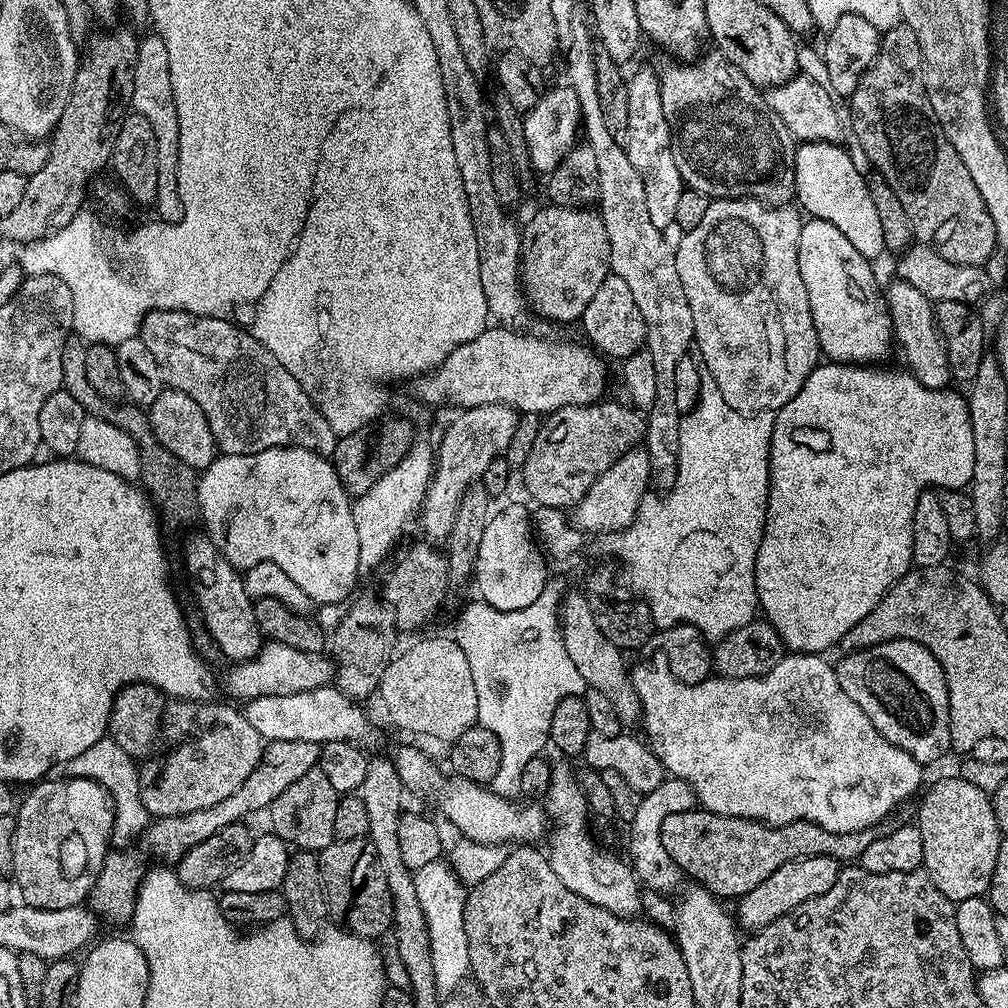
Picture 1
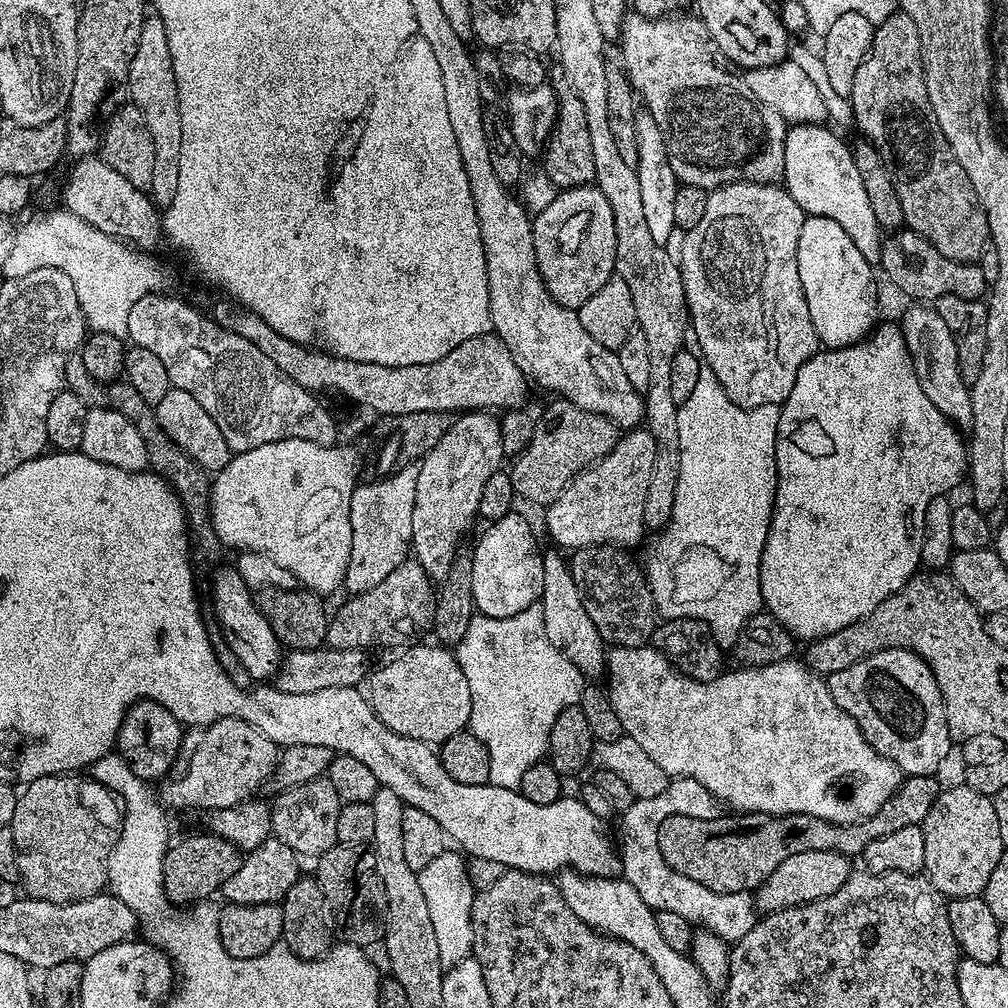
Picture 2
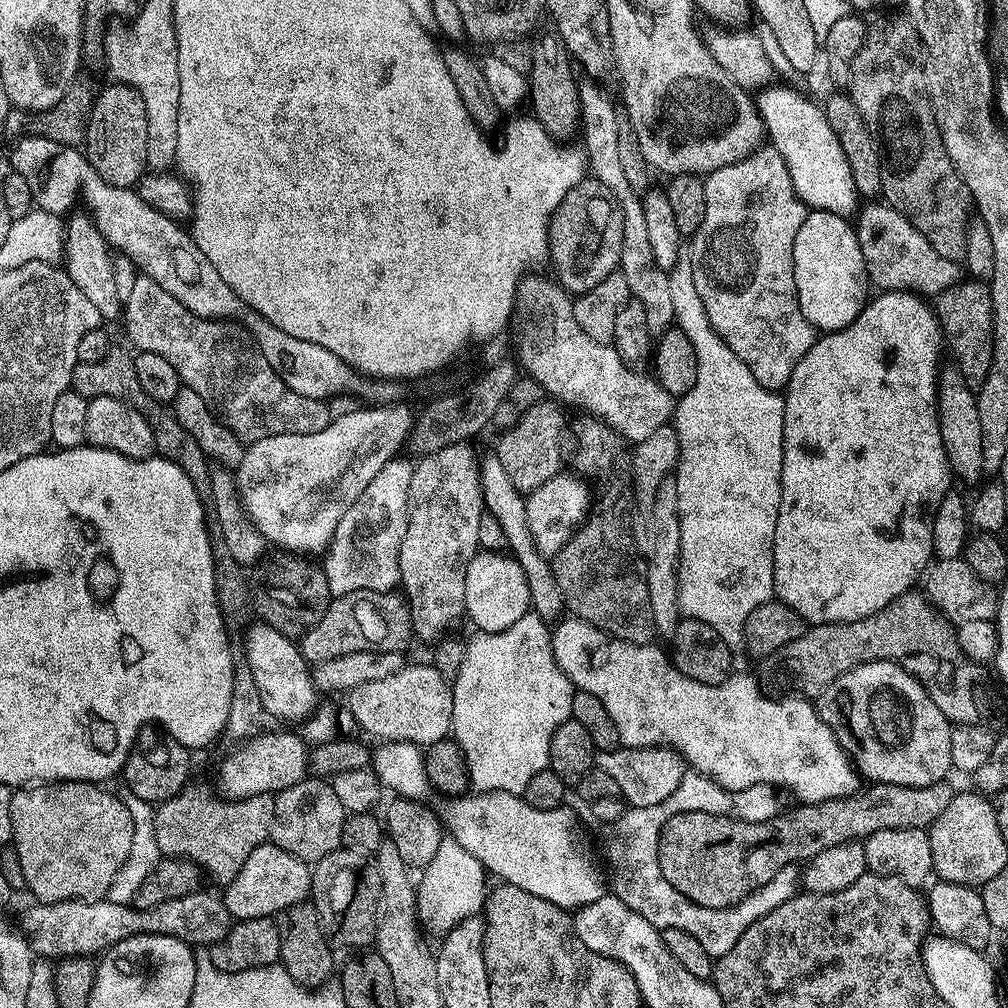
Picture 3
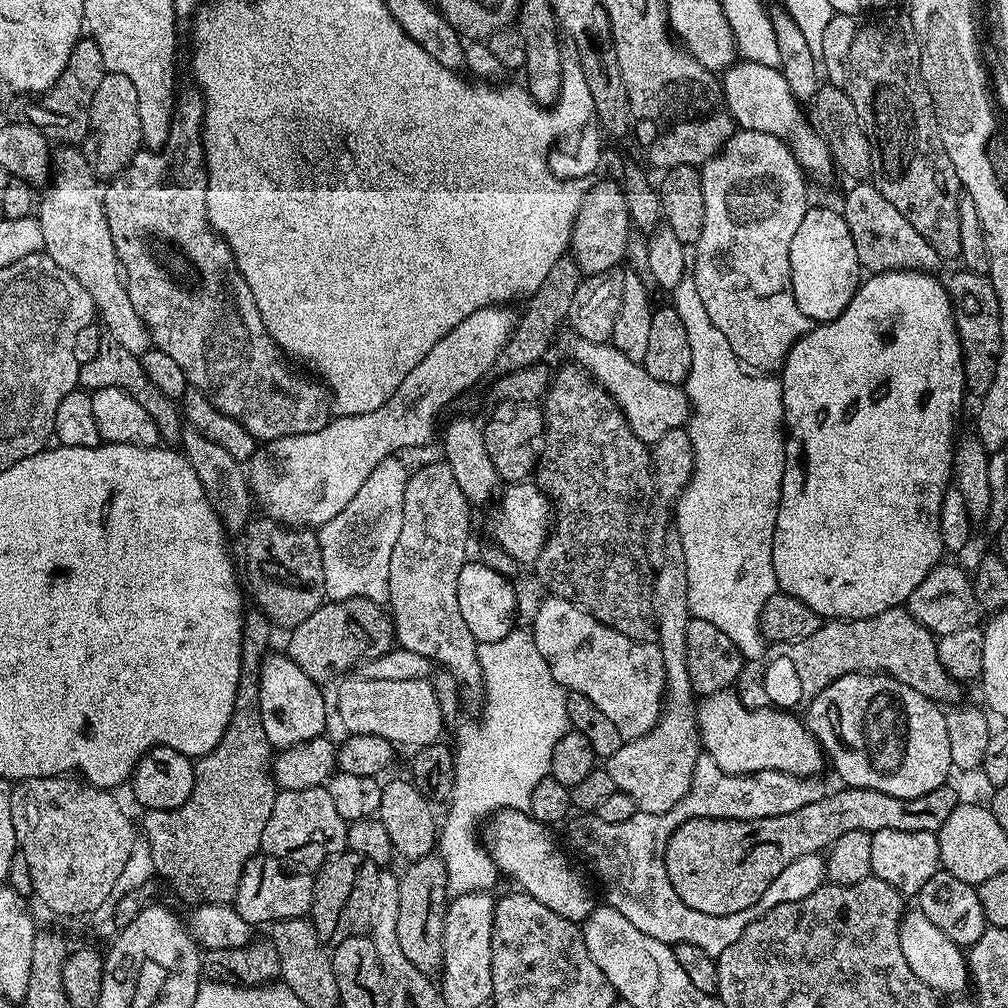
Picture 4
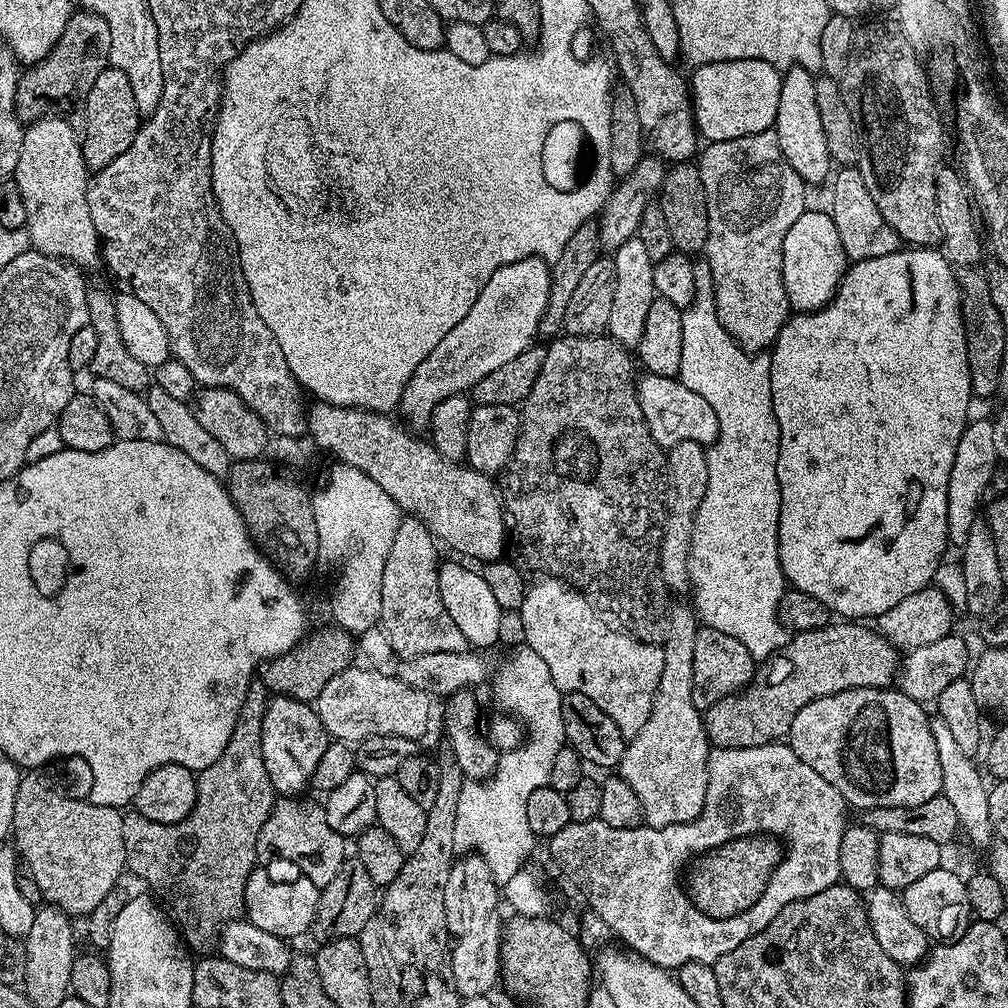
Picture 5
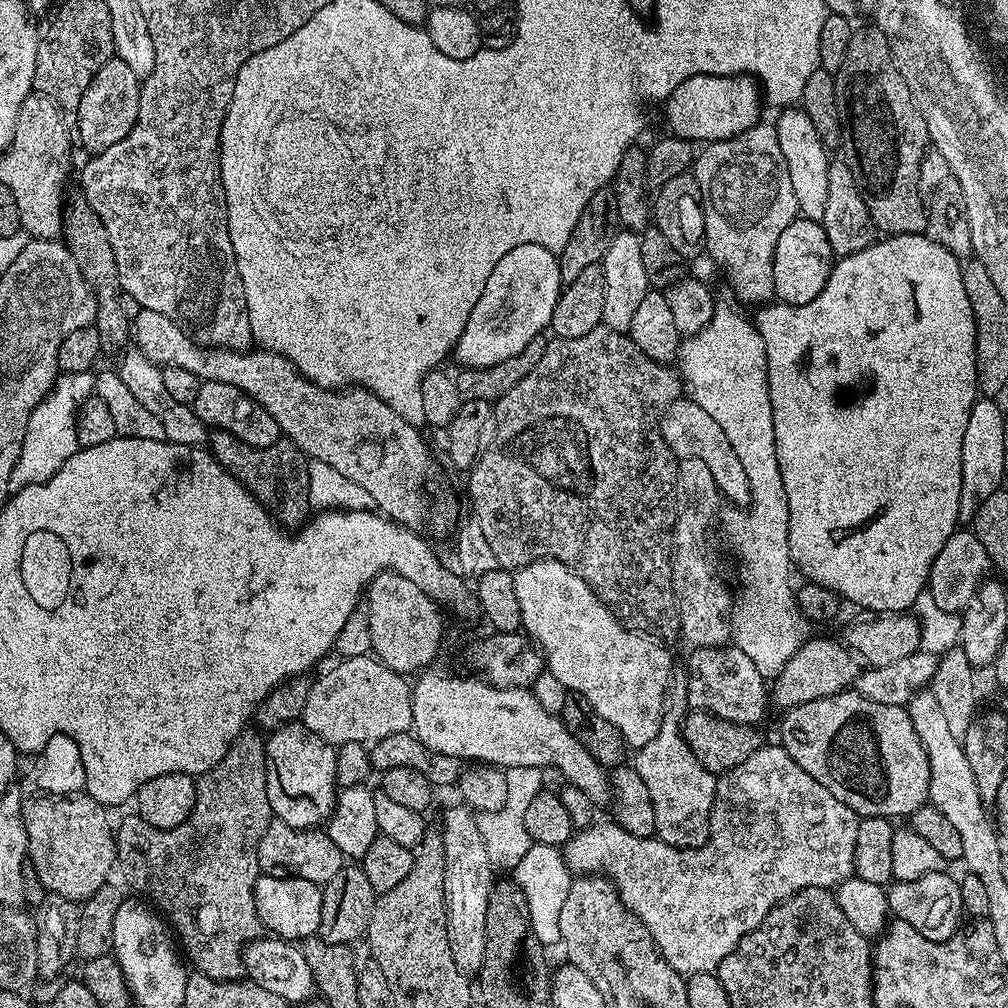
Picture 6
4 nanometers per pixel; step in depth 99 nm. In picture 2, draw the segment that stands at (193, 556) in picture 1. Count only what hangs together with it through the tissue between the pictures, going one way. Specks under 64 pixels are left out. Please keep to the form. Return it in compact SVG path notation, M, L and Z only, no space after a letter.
M220 566L215 569L216 577L212 580L212 608L216 611L215 623L222 630L226 638L226 646L234 650L238 662L246 666L253 681L264 682L267 678L275 677L282 659L282 645L280 639L270 630L270 622L262 618L256 605L253 589L242 582L242 574L238 574L235 566Z

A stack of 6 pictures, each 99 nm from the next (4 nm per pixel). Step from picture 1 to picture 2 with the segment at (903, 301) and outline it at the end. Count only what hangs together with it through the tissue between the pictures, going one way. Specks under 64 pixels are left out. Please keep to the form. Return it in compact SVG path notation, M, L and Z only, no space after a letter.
M916 302L904 312L904 317L898 320L900 333L904 335L906 350L914 362L914 370L918 374L918 386L922 386L926 398L942 410L945 418L952 421L961 430L971 429L972 407L970 398L972 393L969 385L962 382L958 370L958 350L954 342L954 334L950 334L946 322L942 322L940 315L936 313L935 307L925 306Z

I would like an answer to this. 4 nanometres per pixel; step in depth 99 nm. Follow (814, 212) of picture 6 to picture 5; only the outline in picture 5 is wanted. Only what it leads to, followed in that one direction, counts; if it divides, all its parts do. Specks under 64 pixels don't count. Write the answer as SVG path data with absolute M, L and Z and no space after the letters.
M796 68L791 74L785 75L781 82L780 109L774 125L778 146L786 162L794 166L794 170L808 186L820 184L824 179L825 183L834 168L832 155L826 146L826 134L822 131L822 114L818 111L818 102L814 95L815 85L816 76L805 68Z

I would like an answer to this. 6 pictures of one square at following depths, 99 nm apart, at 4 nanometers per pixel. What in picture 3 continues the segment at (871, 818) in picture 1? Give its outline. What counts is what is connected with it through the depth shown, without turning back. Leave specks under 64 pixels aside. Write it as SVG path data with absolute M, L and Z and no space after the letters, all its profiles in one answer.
M567 619L557 630L555 628L551 633L552 653L560 669L570 677L573 685L579 691L586 694L594 694L594 698L598 698L598 702L602 702L602 706L606 706L606 710L610 713L610 718L614 718L614 726L618 726L618 734L623 747L654 748L663 746L665 748L673 748L684 757L684 763L689 769L701 772L704 776L709 776L714 782L718 782L723 788L729 788L732 792L734 790L746 790L755 784L769 784L776 790L785 788L786 791L793 792L797 796L795 799L801 804L821 804L827 800L846 800L861 791L862 785L860 785L860 782L862 782L862 776L860 772L854 767L843 746L836 741L836 736L830 730L830 726L826 726L826 722L822 722L817 705L811 699L795 694L796 696L784 696L781 700L775 700L772 696L764 696L759 682L754 677L739 676L739 674L728 676L726 682L721 684L694 682L694 678L686 678L686 674L682 674L677 670L672 664L671 655L665 649L663 652L662 649L656 648L657 645L655 643L631 644L625 640L614 640L602 630L598 630L593 624L585 622L585 620Z

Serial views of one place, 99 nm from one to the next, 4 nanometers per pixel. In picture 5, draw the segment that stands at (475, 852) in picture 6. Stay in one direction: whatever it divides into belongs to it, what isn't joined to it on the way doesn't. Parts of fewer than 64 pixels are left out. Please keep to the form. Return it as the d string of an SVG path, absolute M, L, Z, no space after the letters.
M461 855L453 863L446 882L446 922L452 946L452 969L461 997L487 996L501 979L500 904L502 908L502 892L490 874L490 866L478 855Z

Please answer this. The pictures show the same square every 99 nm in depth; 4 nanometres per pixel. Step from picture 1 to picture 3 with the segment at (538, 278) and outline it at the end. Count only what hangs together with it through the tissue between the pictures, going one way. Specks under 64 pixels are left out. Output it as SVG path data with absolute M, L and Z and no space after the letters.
M584 178L573 186L563 198L557 213L553 215L552 227L548 230L548 256L556 273L557 283L569 295L577 296L598 286L602 279L617 271L622 250L622 212L613 192L594 178Z

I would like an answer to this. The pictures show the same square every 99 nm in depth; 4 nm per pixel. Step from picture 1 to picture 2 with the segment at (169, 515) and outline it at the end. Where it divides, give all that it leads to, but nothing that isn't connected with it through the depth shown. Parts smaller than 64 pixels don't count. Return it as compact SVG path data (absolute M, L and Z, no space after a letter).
M78 354L69 356L64 371L64 382L67 391L78 394L78 398L82 398L85 404L93 408L118 410L118 414L130 418L130 422L134 422L134 426L138 426L138 434L142 434L142 442L146 442L148 468L157 476L162 477L176 491L176 496L184 506L184 519L188 522L191 547L195 551L197 548L212 563L212 566L219 565L222 545L212 525L212 511L210 510L212 486L209 473L205 472L202 466L198 466L198 462L194 462L194 458L190 458L190 454L186 454L186 450L182 450L182 446L175 444L170 438L170 434L166 434L166 430L162 430L153 404L146 402L146 398L142 398L142 394L138 394L138 390L134 390L134 386L130 386L127 382L103 384L101 380L96 380L88 373Z

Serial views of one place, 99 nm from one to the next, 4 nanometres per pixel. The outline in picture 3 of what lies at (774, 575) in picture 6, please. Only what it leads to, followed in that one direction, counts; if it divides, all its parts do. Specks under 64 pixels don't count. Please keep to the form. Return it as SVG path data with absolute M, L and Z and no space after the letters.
M681 242L678 246L678 258L674 266L667 269L670 280L671 297L674 300L674 324L675 327L690 338L694 346L694 354L698 358L698 378L694 386L685 396L679 397L674 404L674 427L678 434L678 446L680 447L680 459L677 460L674 469L674 479L678 486L678 514L680 515L680 529L682 530L682 542L680 543L680 573L678 574L678 602L681 613L689 620L706 622L710 630L718 633L718 638L726 642L726 646L733 650L740 650L744 647L744 627L746 618L758 606L762 606L767 600L773 599L774 593L774 526L778 522L778 510L780 509L780 479L782 478L782 458L784 457L784 398L779 391L763 388L750 374L746 362L742 362L722 342L722 338L710 326L710 318L706 318L706 306L702 306L702 298L698 294L698 286L694 286L694 262L692 261L692 245L688 242Z

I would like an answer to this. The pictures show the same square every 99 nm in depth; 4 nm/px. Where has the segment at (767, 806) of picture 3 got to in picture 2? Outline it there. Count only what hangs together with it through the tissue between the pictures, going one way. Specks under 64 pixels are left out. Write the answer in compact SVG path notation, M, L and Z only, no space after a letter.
M678 776L669 779L666 790L662 794L654 794L654 798L641 796L633 799L620 819L620 840L618 836L618 855L622 879L630 882L634 890L638 890L638 898L646 902L656 912L670 910L674 914L682 914L693 926L713 932L719 940L735 942L741 940L756 925L758 913L752 892L705 892L698 882L686 878L686 874L678 874L666 861L660 859L658 846L658 826L671 816L701 816L709 820L722 814L719 800L702 786L702 782L694 782L694 778Z

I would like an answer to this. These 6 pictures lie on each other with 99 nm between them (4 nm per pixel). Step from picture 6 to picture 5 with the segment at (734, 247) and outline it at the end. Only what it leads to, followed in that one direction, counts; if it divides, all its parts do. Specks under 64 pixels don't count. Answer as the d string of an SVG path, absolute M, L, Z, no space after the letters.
M775 131L731 138L730 141L714 141L706 148L698 156L708 211L708 241L704 244L703 255L710 262L718 322L722 322L745 352L760 354L775 344L790 315L786 286L782 282L782 242L790 226L794 226L806 210L806 185L794 166L786 162Z

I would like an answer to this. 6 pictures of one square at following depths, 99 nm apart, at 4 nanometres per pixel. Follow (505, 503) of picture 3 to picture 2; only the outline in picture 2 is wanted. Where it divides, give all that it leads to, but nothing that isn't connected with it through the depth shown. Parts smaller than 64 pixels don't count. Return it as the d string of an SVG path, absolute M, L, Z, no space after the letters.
M545 551L542 556L543 566L538 597L538 606L542 610L542 622L546 626L546 638L550 638L553 646L585 678L603 677L606 672L606 645L604 639L598 634L594 622L590 622L590 614L586 614L586 606L582 606L582 594L578 594L578 586L574 586L569 561L565 557L563 560L560 557L563 555L559 551L551 551Z

